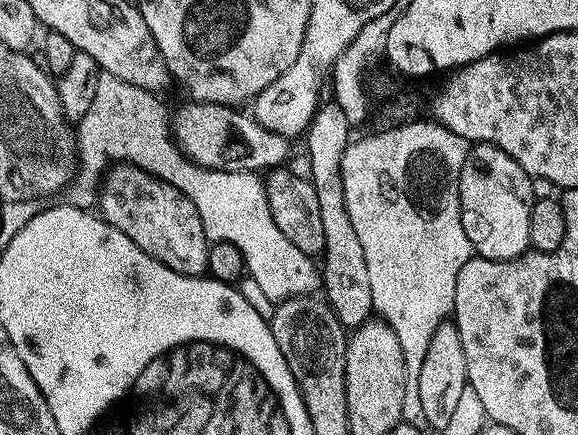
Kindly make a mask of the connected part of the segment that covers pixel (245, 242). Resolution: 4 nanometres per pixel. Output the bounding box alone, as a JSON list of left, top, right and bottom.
[64,73,315,302]

